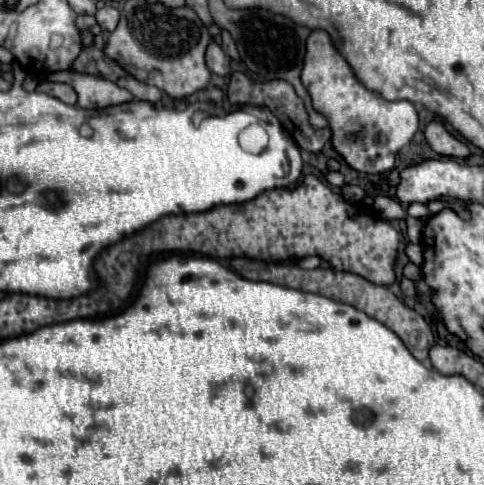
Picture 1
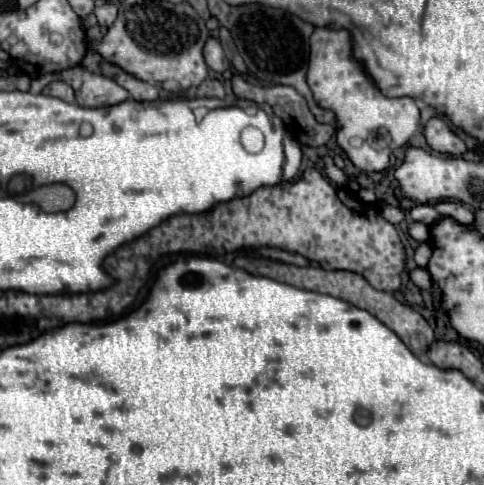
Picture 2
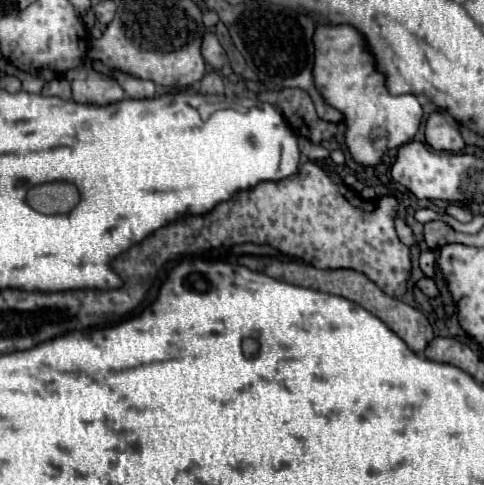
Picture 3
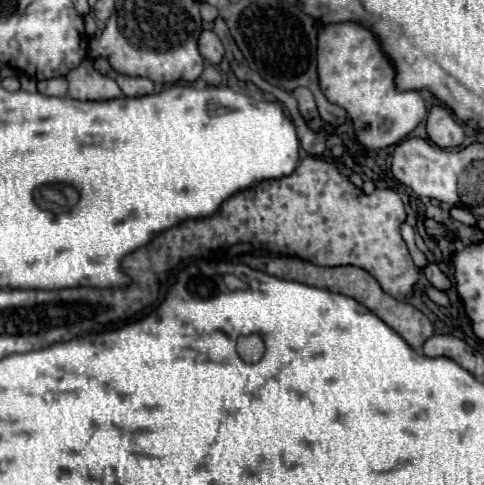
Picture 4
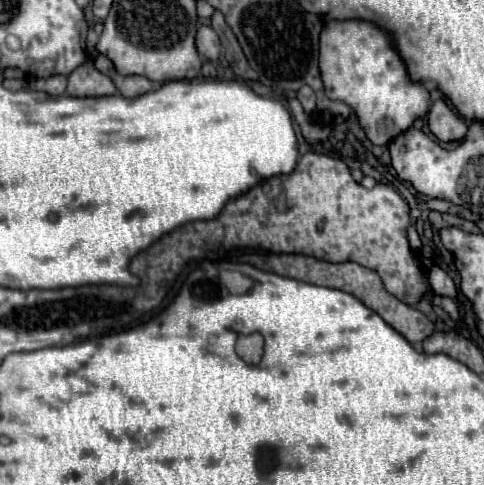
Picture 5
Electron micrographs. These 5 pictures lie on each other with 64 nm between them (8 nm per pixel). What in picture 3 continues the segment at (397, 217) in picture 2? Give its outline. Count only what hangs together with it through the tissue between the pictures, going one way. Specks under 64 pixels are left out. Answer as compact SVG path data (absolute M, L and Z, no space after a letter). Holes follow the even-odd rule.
M398 218L398 220L396 220L396 230L398 230L400 240L402 240L406 246L414 246L414 234L412 234L410 226L408 226L402 218Z

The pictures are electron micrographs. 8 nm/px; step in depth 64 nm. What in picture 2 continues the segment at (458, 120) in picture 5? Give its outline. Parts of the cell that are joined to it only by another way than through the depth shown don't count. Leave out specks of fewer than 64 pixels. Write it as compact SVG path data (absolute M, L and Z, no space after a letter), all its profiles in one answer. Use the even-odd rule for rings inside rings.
M438 116L430 118L424 126L424 136L426 136L428 146L436 152L452 154L452 156L460 156L466 152L464 140L450 130L444 118L438 118Z

